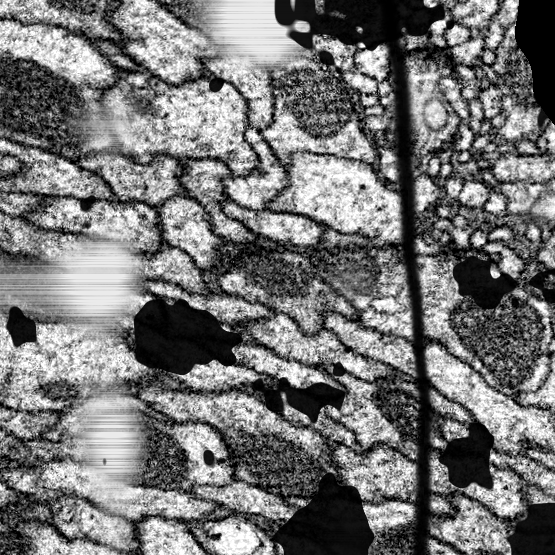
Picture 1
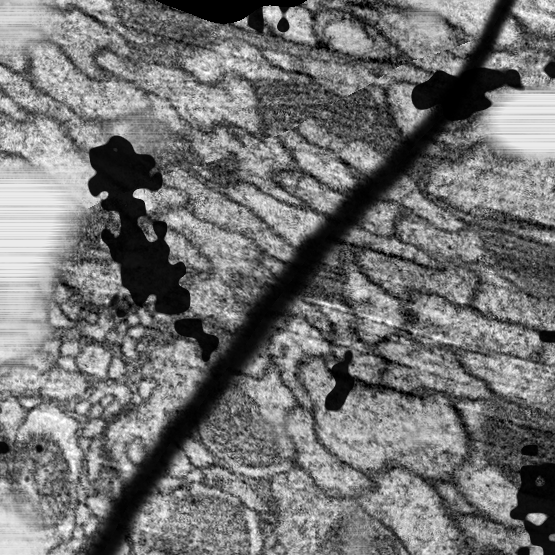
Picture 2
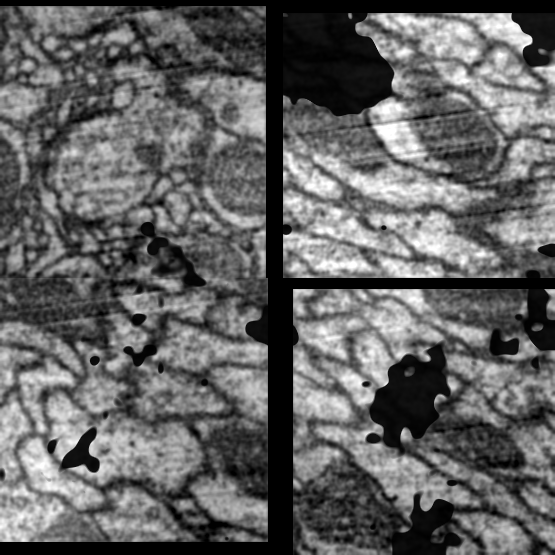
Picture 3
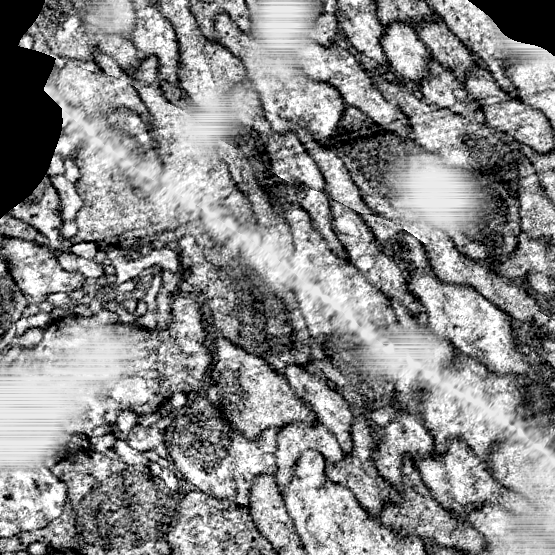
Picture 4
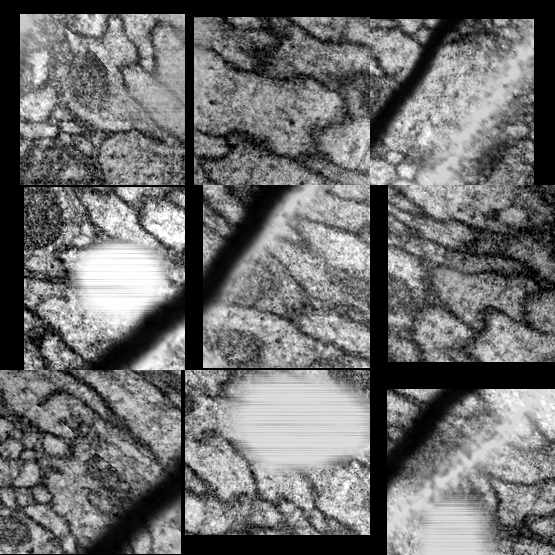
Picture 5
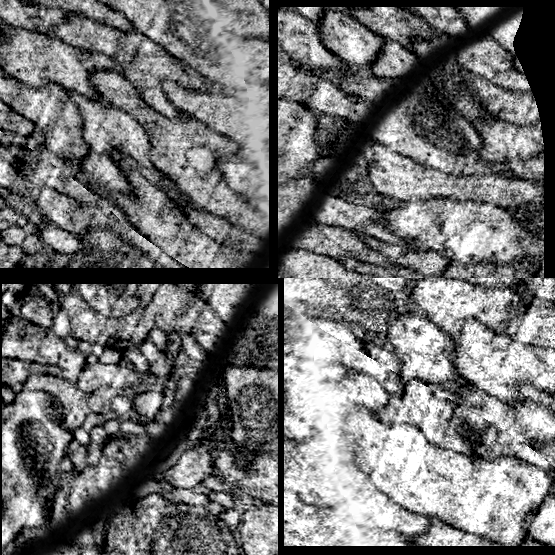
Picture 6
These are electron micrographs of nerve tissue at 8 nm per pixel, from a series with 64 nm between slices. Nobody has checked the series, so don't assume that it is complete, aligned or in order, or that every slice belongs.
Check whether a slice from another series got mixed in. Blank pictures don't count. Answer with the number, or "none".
none

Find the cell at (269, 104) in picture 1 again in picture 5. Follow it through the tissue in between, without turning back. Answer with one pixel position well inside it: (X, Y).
(162, 106)

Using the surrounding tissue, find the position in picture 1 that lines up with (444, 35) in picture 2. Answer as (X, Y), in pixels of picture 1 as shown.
(138, 546)

